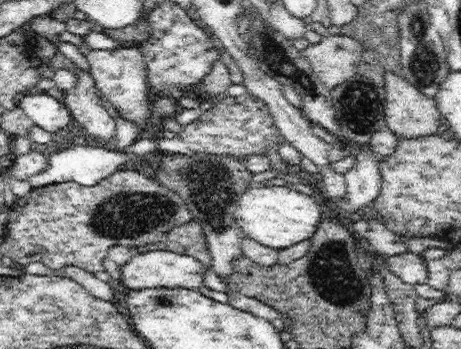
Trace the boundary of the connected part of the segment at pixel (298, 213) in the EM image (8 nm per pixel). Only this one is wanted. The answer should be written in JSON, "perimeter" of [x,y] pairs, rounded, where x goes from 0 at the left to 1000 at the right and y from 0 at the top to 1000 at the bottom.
{"perimeter":[[[618,533],[536,539],[510,602],[510,628],[534,679],[592,713],[629,711],[670,688],[696,633],[694,587],[668,556]]]}

